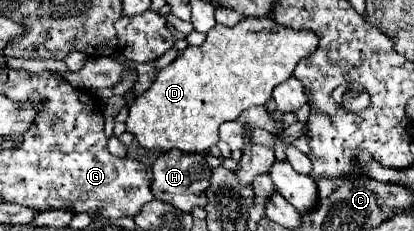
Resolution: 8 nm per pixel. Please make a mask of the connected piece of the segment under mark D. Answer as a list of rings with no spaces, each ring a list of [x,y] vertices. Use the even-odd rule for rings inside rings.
[[[269,16],[263,18],[243,18],[235,26],[217,24],[205,38],[205,42],[197,48],[185,48],[179,56],[165,66],[157,76],[151,88],[137,96],[137,100],[129,108],[127,130],[135,134],[139,144],[147,150],[167,152],[171,148],[183,152],[205,152],[209,146],[217,144],[219,124],[227,120],[235,120],[249,106],[263,106],[277,84],[285,82],[295,66],[307,58],[319,46],[319,38],[311,30],[295,30],[289,26],[281,26]]]

